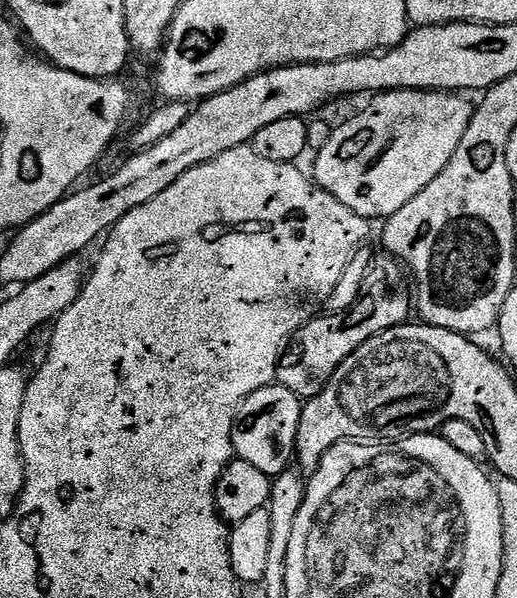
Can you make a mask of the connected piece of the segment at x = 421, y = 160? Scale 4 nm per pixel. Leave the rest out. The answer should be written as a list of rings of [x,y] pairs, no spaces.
[[[391,89],[377,94],[363,113],[356,114],[339,129],[337,126],[317,150],[313,180],[318,188],[340,199],[344,207],[356,211],[356,215],[367,219],[390,217],[400,211],[404,203],[420,195],[420,191],[424,191],[424,187],[428,187],[428,183],[448,167],[448,159],[452,159],[456,147],[460,147],[460,139],[464,139],[474,117],[475,106],[469,105],[462,97],[465,96],[461,92],[441,89]]]

